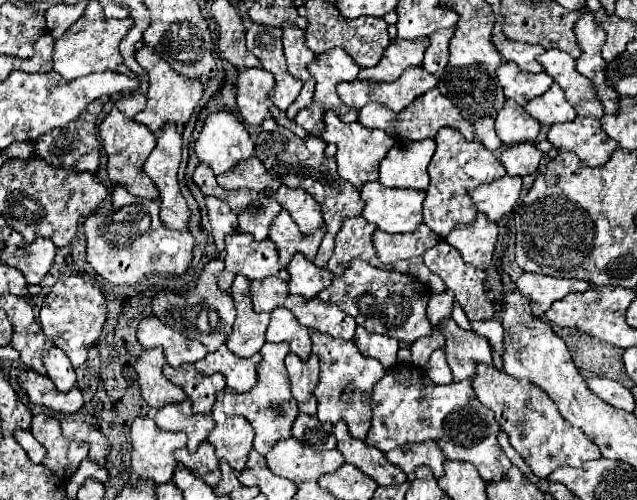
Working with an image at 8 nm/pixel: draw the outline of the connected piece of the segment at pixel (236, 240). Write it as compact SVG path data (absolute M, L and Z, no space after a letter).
M231 234L225 238L225 272L219 274L219 288L229 292L237 274L249 280L263 280L269 276L287 280L289 272L279 266L279 254L271 240L255 240L251 234Z

